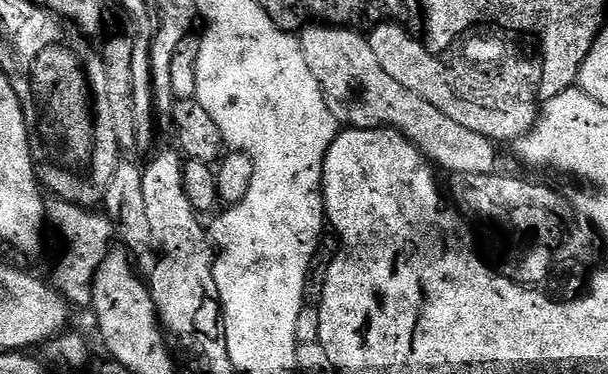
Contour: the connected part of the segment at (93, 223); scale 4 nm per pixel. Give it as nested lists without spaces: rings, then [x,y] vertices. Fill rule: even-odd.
[[[56,198],[46,203],[45,218],[50,229],[52,226],[61,238],[52,285],[68,303],[88,307],[93,300],[93,280],[110,251],[110,242],[114,239],[113,222],[104,213]]]

